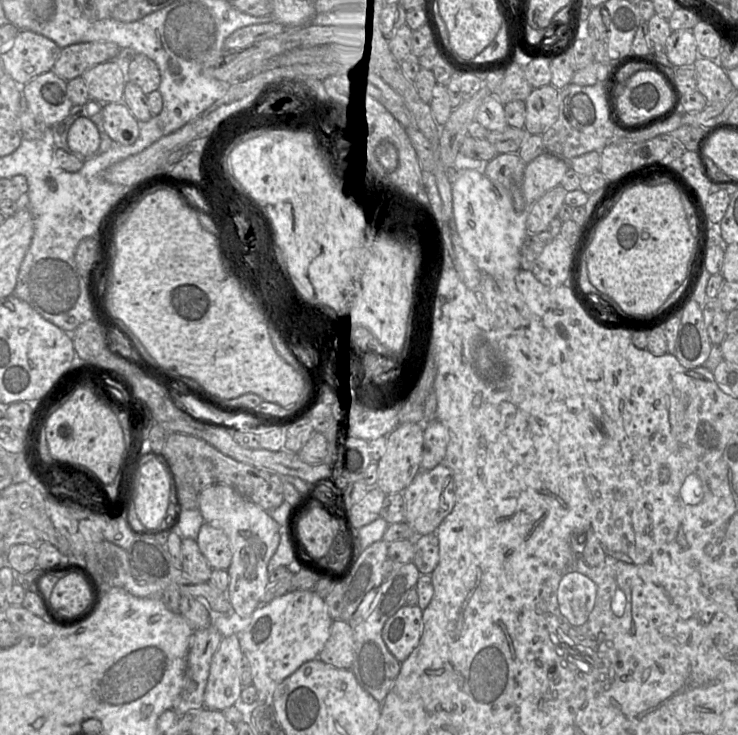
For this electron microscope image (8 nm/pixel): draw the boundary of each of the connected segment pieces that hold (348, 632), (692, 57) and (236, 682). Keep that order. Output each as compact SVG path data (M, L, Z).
M334 620L330 636L318 655L322 662L338 669L349 669L354 659L353 627L343 621Z
M692 30L672 31L666 41L665 54L675 68L693 67L700 56Z
M237 635L223 637L214 653L204 692L204 707L223 711L235 705L242 691L241 673L246 659Z

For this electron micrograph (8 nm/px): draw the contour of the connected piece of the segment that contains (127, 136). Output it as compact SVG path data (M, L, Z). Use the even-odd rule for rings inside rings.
M123 102L104 104L103 127L108 136L119 145L132 145L139 136L139 122Z

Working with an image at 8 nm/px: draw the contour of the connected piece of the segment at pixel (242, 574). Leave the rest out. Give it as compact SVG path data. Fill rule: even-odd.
M224 484L205 487L198 496L198 509L206 523L221 529L229 539L232 559L227 569L228 600L238 616L250 618L262 604L270 582L268 563L280 543L280 526L269 512Z

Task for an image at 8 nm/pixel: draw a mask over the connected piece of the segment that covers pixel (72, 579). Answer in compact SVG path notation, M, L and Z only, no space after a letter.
M69 574L59 578L49 599L60 614L68 619L77 619L87 610L91 593L82 576Z

